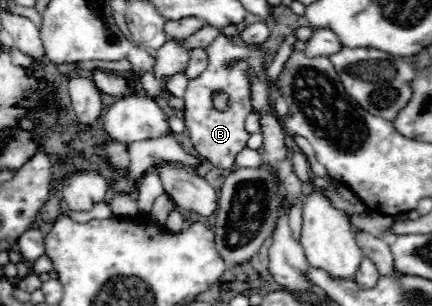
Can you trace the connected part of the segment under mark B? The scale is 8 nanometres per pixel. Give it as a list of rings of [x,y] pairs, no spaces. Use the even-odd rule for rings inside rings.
[[[220,34],[206,48],[206,54],[208,54],[208,68],[198,78],[188,80],[188,88],[186,88],[186,94],[184,94],[184,124],[186,124],[188,138],[194,144],[194,148],[198,150],[198,154],[202,158],[206,158],[212,166],[228,170],[228,168],[234,166],[236,154],[246,146],[246,142],[250,138],[250,134],[244,128],[244,120],[252,112],[252,80],[250,80],[250,76],[262,76],[264,74],[266,50],[262,50],[262,48],[250,48],[250,46],[236,46],[224,34]],[[228,62],[234,62],[234,66],[228,68]],[[216,92],[226,92],[228,94],[228,108],[226,110],[218,110],[212,104]]]

